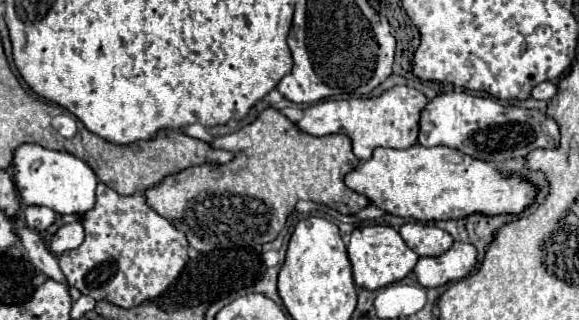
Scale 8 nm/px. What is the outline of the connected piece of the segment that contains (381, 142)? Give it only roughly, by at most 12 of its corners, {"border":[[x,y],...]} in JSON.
{"border":[[407,85],[323,100],[297,123],[345,133],[357,159],[409,149],[429,99]]}

